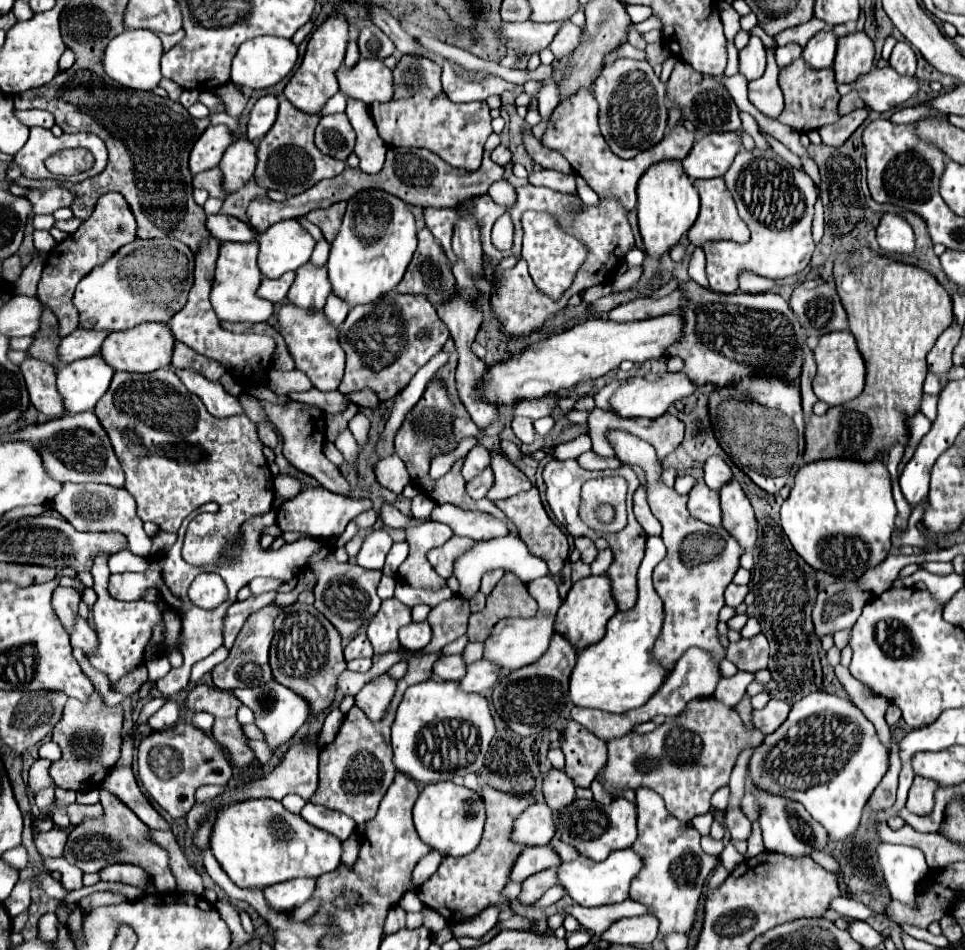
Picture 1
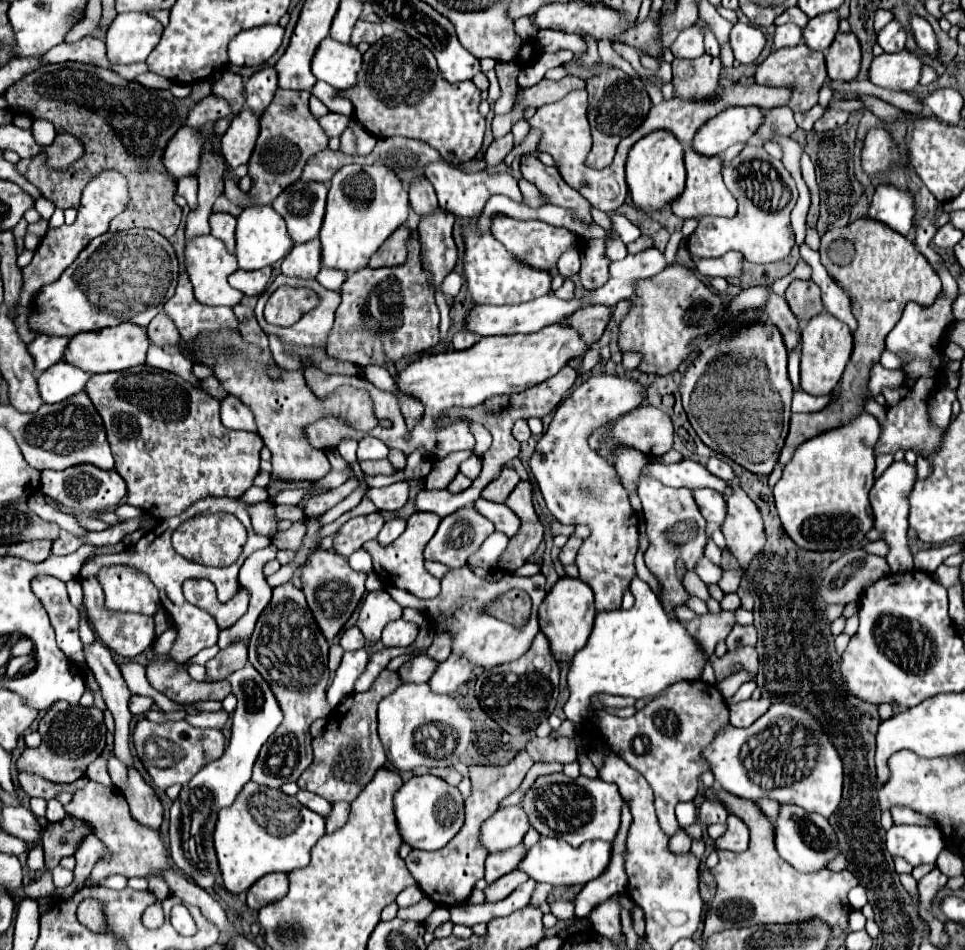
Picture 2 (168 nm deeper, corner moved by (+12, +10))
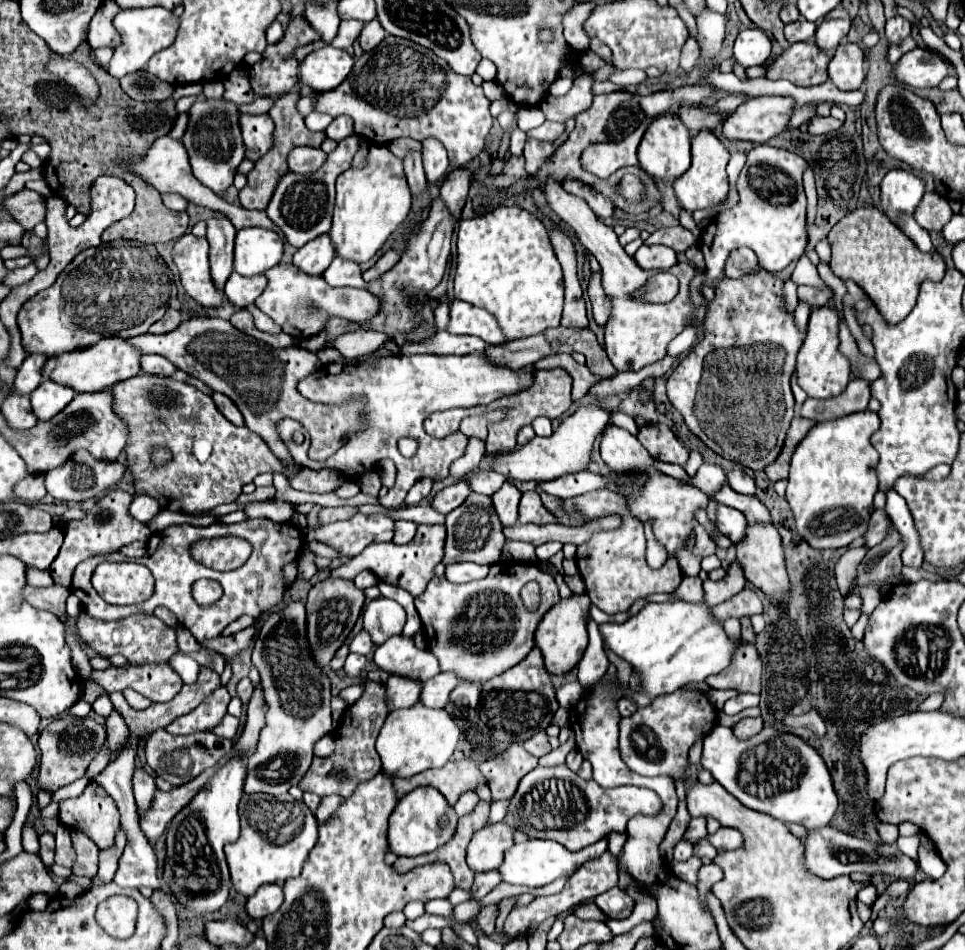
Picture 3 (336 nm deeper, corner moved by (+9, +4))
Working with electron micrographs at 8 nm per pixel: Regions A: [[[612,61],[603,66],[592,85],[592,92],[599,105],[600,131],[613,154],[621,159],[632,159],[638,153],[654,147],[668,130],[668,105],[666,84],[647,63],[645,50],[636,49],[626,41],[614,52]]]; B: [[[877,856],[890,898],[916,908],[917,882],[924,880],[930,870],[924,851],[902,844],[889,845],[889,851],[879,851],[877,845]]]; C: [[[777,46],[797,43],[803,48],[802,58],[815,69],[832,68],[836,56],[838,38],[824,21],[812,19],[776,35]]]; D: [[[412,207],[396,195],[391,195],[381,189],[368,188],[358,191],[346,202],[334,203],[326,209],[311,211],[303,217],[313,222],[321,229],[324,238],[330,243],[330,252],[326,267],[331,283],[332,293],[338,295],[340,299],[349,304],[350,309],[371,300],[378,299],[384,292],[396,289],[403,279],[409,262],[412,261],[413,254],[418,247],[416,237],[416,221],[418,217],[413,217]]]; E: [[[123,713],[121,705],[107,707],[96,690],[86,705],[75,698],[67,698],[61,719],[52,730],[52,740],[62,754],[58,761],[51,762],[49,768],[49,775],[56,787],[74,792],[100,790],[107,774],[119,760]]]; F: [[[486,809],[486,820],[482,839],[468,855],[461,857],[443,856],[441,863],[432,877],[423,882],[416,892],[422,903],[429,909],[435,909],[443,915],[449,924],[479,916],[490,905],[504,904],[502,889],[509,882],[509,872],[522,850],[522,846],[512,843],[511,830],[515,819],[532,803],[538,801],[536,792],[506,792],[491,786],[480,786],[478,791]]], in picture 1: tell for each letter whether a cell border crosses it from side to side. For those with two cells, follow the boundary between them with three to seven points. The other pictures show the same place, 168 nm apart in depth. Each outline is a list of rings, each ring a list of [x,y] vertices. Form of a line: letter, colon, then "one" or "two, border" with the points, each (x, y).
A: two, border (613, 58), (636, 58), (646, 62)
B: one
C: two, border (826, 27), (819, 30), (803, 48)
D: two, border (346, 202), (340, 226), (331, 243)
E: one
F: one

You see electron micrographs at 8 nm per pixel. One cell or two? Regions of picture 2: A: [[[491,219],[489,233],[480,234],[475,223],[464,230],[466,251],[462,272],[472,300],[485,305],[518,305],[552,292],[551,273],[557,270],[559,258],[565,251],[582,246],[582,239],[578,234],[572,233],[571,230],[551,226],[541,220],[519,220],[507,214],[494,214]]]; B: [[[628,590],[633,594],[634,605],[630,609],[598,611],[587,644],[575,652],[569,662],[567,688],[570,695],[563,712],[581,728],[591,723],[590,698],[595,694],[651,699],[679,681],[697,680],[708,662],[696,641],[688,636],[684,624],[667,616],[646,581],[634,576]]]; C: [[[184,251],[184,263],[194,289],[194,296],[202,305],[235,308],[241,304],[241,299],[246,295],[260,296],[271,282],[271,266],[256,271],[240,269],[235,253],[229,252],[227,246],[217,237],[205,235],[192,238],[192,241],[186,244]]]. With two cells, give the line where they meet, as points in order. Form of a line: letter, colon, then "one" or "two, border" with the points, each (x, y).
A: two, border (488, 233), (498, 240), (519, 262), (550, 273)
B: one
C: two, border (239, 269), (235, 270), (227, 278), (227, 281), (245, 295)

